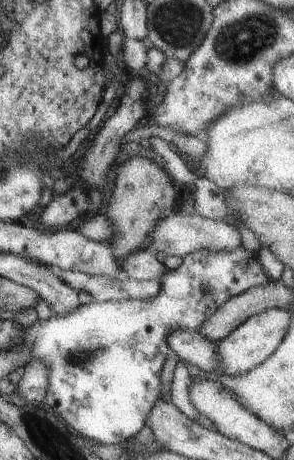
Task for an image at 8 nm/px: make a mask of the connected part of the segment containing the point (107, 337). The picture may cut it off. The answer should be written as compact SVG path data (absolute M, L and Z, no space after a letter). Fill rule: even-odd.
M242 246L231 249L225 252L209 252L200 248L196 251L191 251L182 258L182 262L176 269L164 271L162 277L159 280L159 290L156 295L153 295L148 299L125 299L125 300L108 300L105 302L92 302L89 304L79 305L72 313L66 315L51 314L51 316L43 322L36 320L30 326L24 326L23 339L20 344L27 343L32 358L41 359L48 366L47 388L45 396L42 401L42 406L50 409L57 416L60 416L67 426L71 428L75 433L78 433L81 437L84 437L87 441L93 440L98 444L118 444L123 440L133 437L143 426L145 426L145 419L148 415L149 409L154 405L154 402L159 398L161 384L160 384L160 369L162 369L162 363L166 359L169 353L169 347L167 344L167 335L172 330L190 330L198 332L200 324L208 319L216 311L217 307L220 307L227 299L250 289L251 287L260 286L269 282L266 277L262 266L257 260L258 255L256 253L248 252Z

